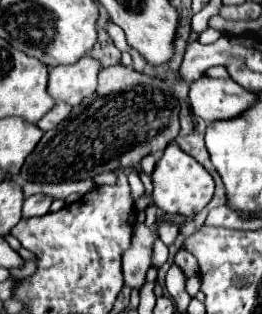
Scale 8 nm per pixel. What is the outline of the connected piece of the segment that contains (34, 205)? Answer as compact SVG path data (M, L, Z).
M32 195L24 201L24 211L22 211L22 217L40 217L40 215L46 215L48 209L50 209L50 203L52 199L46 197L46 195Z

